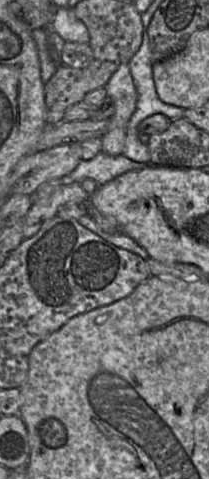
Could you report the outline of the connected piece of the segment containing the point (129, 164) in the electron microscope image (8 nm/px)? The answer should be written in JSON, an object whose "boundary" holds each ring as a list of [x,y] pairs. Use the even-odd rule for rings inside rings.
{"boundary":[[[100,152],[88,161],[81,160],[66,177],[66,183],[80,184],[87,179],[91,179],[99,186],[103,186],[120,175],[139,170],[147,165],[149,164],[133,162],[122,155],[110,156]]]}

